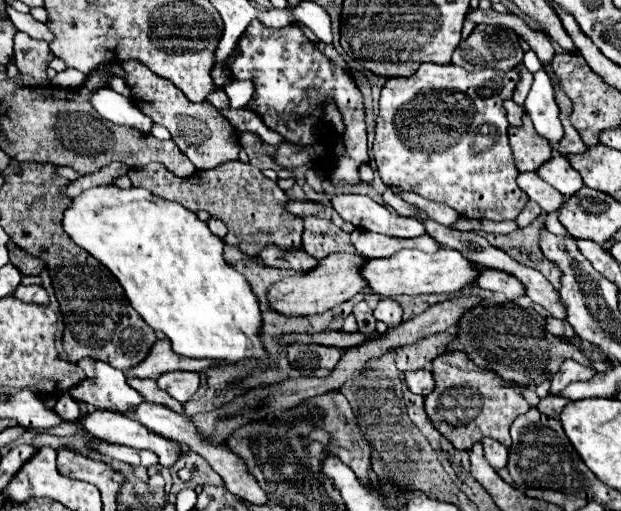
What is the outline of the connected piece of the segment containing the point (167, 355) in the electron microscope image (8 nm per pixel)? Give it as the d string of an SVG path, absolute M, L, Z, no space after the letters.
M167 338L157 340L151 348L151 352L147 354L147 358L143 362L139 362L135 368L131 368L131 372L127 372L129 378L157 378L163 372L171 372L171 370L191 370L191 372L199 372L201 368L211 366L213 360L199 360L199 358L185 358L179 356L171 350L171 344Z

